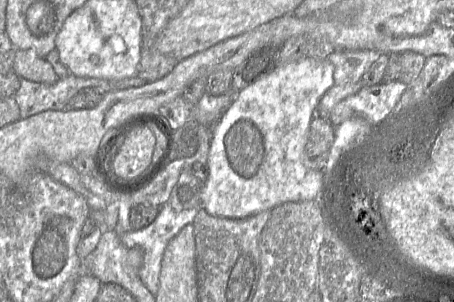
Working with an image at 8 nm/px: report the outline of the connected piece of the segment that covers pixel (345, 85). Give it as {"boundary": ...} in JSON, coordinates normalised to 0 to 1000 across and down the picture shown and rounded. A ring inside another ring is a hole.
{"boundary":[[[740,162],[718,195],[736,215],[731,288],[705,328],[696,384],[722,387],[731,361],[756,328],[786,308],[800,288],[800,248],[839,175],[819,162]]]}

